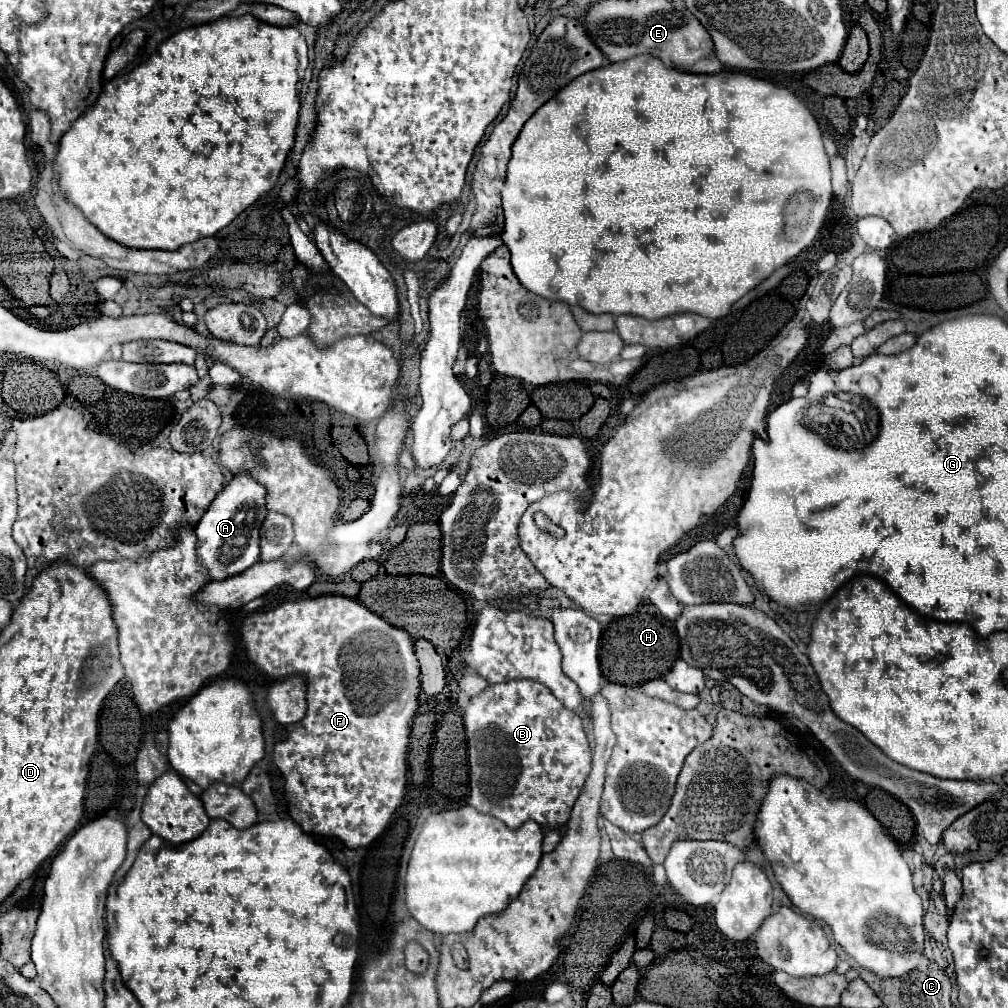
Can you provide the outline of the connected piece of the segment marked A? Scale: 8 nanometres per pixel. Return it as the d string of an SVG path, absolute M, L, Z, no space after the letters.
M246 468L238 470L234 478L216 494L206 514L196 526L198 534L198 562L208 570L212 580L226 580L244 572L260 558L260 526L268 514L266 488L250 478Z

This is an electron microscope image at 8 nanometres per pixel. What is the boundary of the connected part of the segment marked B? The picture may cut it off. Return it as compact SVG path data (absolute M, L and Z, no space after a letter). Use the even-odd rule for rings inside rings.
M508 680L504 684L492 684L482 694L470 698L470 704L464 710L464 730L472 780L468 796L470 806L502 820L508 828L518 828L526 820L534 820L544 828L564 826L568 822L592 762L590 746L576 712L564 708L540 682Z

